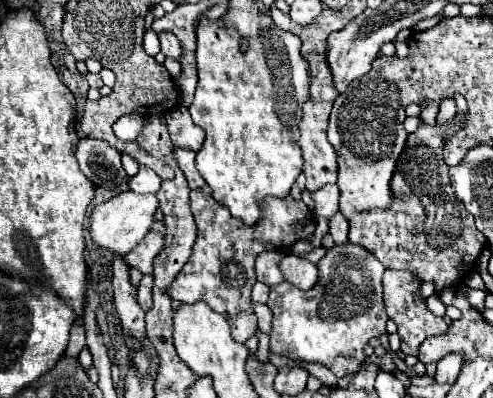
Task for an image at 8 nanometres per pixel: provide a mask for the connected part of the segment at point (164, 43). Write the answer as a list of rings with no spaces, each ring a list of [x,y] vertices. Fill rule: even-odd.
[[[161,31],[161,33],[159,33],[159,41],[161,41],[161,53],[163,53],[165,57],[171,57],[171,59],[177,59],[177,61],[181,59],[183,47],[181,47],[179,39],[177,39],[173,33]]]

